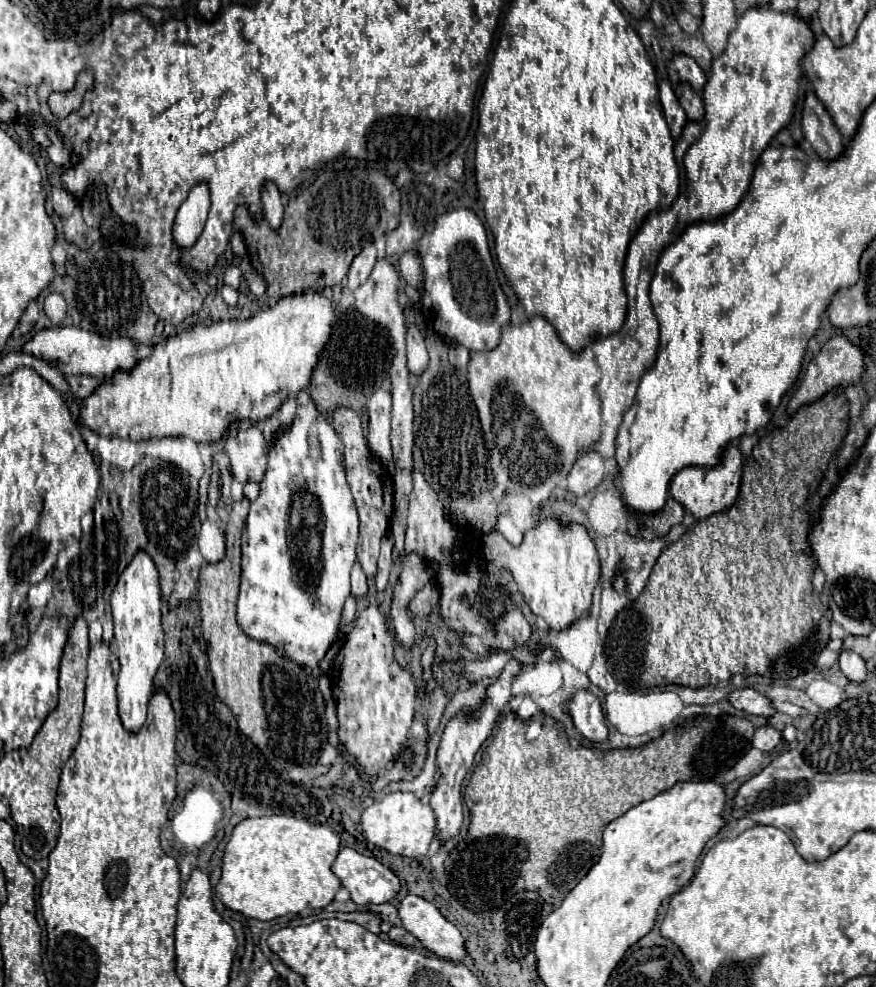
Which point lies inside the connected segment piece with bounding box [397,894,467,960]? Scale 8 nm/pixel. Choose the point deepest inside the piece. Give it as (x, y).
(421, 918)

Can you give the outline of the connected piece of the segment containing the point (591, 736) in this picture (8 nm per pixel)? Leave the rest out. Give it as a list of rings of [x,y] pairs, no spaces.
[[[581,690],[575,694],[575,698],[569,702],[567,712],[573,716],[575,728],[579,734],[587,740],[601,742],[607,738],[607,726],[605,726],[605,716],[601,710],[601,702],[595,694]]]

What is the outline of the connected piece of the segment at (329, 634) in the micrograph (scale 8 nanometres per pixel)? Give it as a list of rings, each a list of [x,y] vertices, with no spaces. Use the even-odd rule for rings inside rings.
[[[313,402],[297,406],[293,424],[281,432],[281,436],[277,436],[275,444],[271,446],[269,466],[261,482],[261,492],[259,498],[251,502],[249,518],[241,536],[243,574],[237,602],[237,622],[243,632],[247,632],[247,636],[257,642],[275,646],[279,654],[295,660],[297,664],[315,668],[339,632],[341,610],[345,598],[349,596],[349,572],[357,560],[357,540],[359,518],[349,484],[345,480],[343,442],[333,426],[325,420],[325,416],[319,414]],[[329,536],[331,546],[305,546],[311,538],[323,542]]]

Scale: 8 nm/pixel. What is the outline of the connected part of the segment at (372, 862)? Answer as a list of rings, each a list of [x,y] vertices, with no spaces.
[[[341,848],[335,862],[333,862],[333,874],[337,874],[337,878],[341,880],[341,884],[349,890],[351,894],[351,900],[359,906],[365,906],[365,904],[383,904],[383,902],[389,902],[397,896],[399,892],[399,878],[387,868],[383,866],[381,862],[377,862],[375,858],[369,858],[369,856],[363,856],[359,854],[357,850],[353,848]]]

